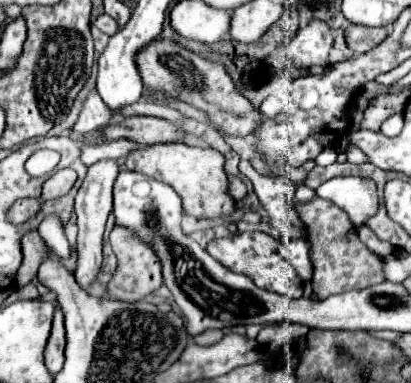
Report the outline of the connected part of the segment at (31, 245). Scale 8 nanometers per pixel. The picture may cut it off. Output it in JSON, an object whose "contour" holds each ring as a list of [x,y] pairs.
{"contour":[[[36,230],[26,232],[26,234],[22,236],[22,254],[24,254],[24,260],[22,260],[22,266],[20,266],[18,276],[16,276],[16,286],[18,286],[18,288],[26,286],[26,284],[36,276],[38,266],[40,266],[42,260],[46,258],[44,240],[40,238],[40,234],[38,234]]]}

